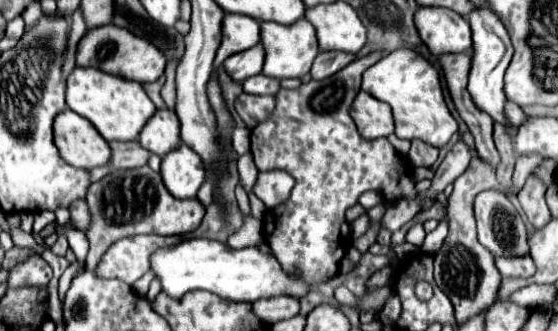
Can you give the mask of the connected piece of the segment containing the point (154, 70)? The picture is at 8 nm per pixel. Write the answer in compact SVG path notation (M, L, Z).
M103 25L87 31L77 47L77 67L95 67L111 75L119 75L137 83L153 83L163 75L165 55L149 41L135 37L133 33L119 29L115 25Z

